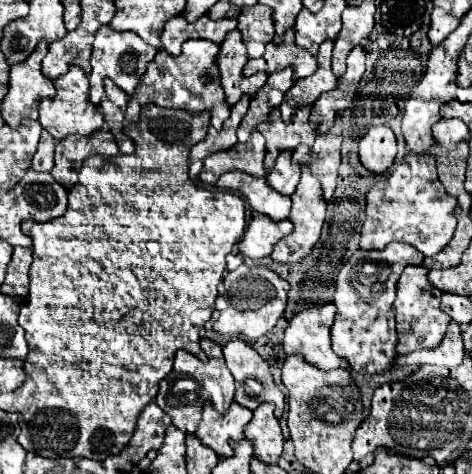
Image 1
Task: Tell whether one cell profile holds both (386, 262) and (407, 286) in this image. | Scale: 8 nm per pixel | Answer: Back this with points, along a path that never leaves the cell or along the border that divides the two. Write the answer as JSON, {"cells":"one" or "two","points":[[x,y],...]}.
{"cells":"two","points":[[397,356],[395,352],[397,333],[393,310],[397,295],[397,284],[404,269],[412,265],[423,265]]}

